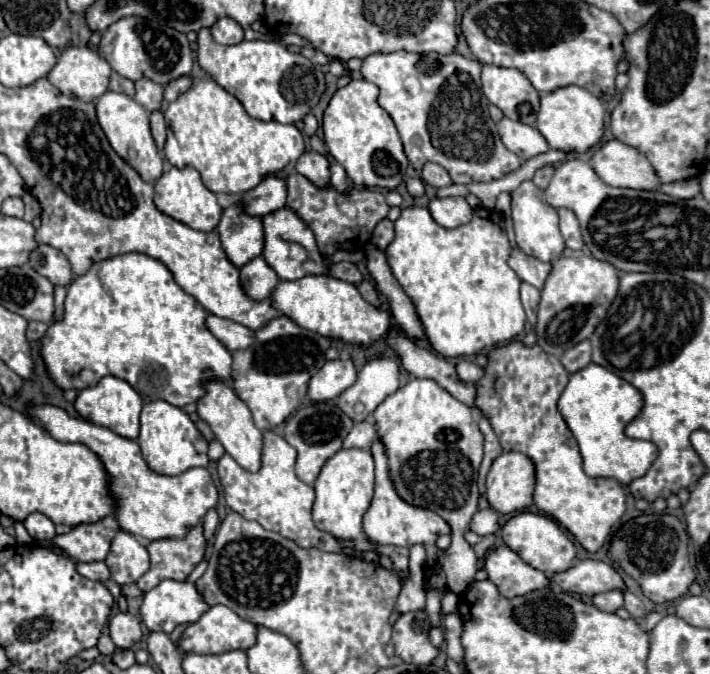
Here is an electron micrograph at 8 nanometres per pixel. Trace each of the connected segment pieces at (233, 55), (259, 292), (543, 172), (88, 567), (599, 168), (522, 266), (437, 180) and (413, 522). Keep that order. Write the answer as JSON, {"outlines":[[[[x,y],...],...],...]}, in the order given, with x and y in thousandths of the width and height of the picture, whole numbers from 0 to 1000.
{"outlines":[[[[282,45],[279,95],[318,136],[332,142],[355,175],[369,181],[420,181],[437,169],[442,157],[448,157],[456,139],[456,107],[451,98],[442,98],[425,80],[406,77],[389,62],[341,59],[332,68],[313,68],[301,62],[296,45]]],[[[369,380],[352,386],[349,392],[344,392],[338,398],[338,421],[355,445],[377,442],[386,433],[392,418],[394,415],[392,415],[389,404],[375,392],[375,386]]],[[[772,243],[772,246],[761,249],[761,252],[755,252],[749,270],[755,270],[755,276],[761,276],[761,279],[769,279],[772,270],[777,267],[777,261],[780,261],[780,252],[783,252],[783,249],[780,249],[777,243]]],[[[110,834],[107,837],[107,846],[118,855],[118,858],[127,858],[127,861],[141,861],[141,864],[149,864],[152,855],[155,855],[155,846],[146,834]]],[[[859,208],[834,231],[839,258],[859,276],[890,282],[927,282],[932,276],[918,243],[887,217]]],[[[732,368],[721,371],[715,392],[732,409],[732,415],[755,424],[758,430],[766,427],[766,418],[777,404],[777,389],[761,389],[761,386],[738,377]]],[[[600,240],[600,243],[597,243],[592,264],[594,264],[600,273],[611,276],[611,279],[623,279],[623,276],[634,276],[634,273],[637,273],[631,255],[628,255],[623,246],[611,243],[611,240]]],[[[527,650],[521,668],[524,668],[524,677],[530,685],[530,730],[527,730],[518,760],[513,763],[515,798],[521,798],[532,807],[558,807],[558,810],[580,810],[580,807],[594,804],[594,807],[600,807],[600,816],[603,816],[603,837],[617,840],[617,834],[623,831],[623,819],[611,810],[611,804],[620,792],[634,792],[634,780],[614,760],[608,760],[603,754],[580,751],[563,739],[563,733],[558,730],[558,724],[549,712],[546,677],[544,677],[544,665],[535,650]]]]}

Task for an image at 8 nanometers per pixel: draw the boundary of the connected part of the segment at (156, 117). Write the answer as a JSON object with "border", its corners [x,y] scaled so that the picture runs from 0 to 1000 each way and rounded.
{"border":[[[217,163],[211,169],[211,187],[214,187],[214,202],[220,208],[223,223],[228,223],[228,217],[234,211],[234,178],[231,178],[228,163]]]}

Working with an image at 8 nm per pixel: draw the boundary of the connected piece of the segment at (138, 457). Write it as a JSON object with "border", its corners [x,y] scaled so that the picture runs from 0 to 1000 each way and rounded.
{"border":[[[45,602],[42,617],[56,626],[85,656],[115,656],[121,659],[149,691],[155,706],[155,727],[166,745],[163,772],[172,786],[197,795],[203,801],[259,798],[265,786],[287,777],[290,760],[304,754],[307,730],[304,718],[290,694],[268,694],[251,706],[231,706],[206,691],[192,653],[172,650],[152,635],[135,632],[121,623],[99,620],[79,602]]]}

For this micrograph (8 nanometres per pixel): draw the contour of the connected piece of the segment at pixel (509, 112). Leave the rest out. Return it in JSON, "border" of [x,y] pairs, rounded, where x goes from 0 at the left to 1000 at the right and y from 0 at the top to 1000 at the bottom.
{"border":[[[685,95],[679,104],[679,136],[713,175],[732,178],[744,187],[755,184],[761,139],[732,104]]]}

